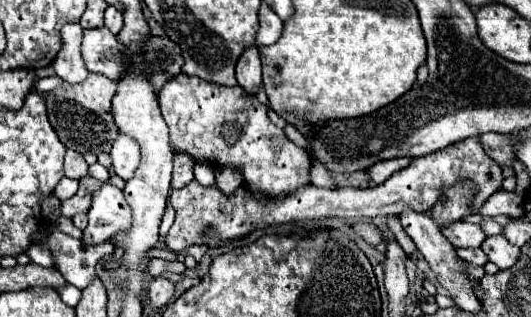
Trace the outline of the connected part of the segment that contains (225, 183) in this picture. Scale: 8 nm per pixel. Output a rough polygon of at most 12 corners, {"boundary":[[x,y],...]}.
{"boundary":[[232,166],[216,168],[216,186],[232,192],[244,182]]}

